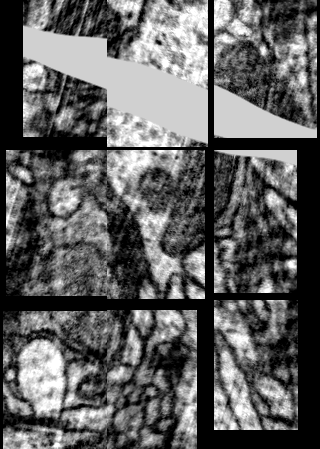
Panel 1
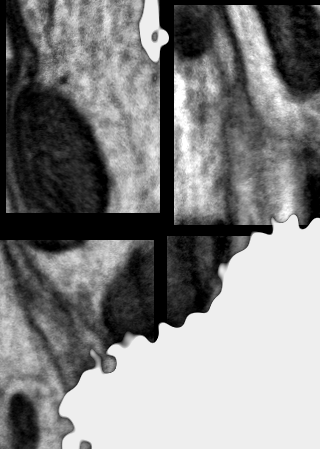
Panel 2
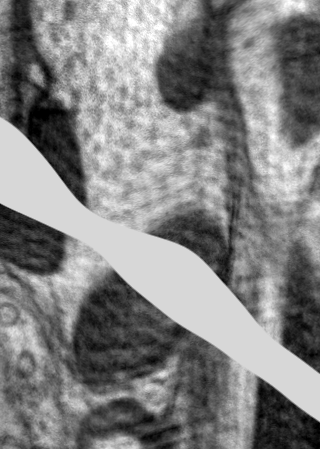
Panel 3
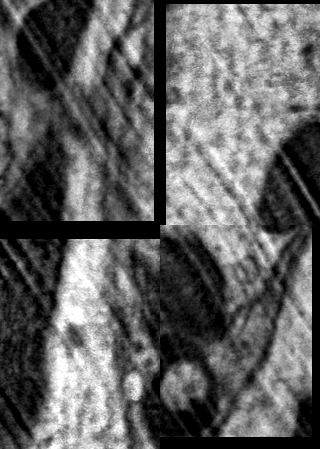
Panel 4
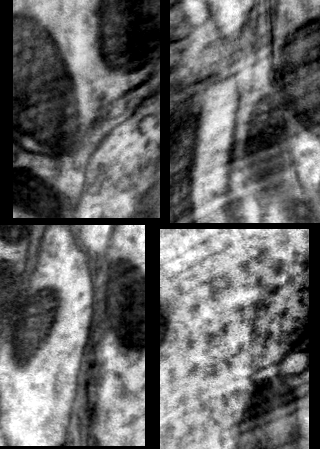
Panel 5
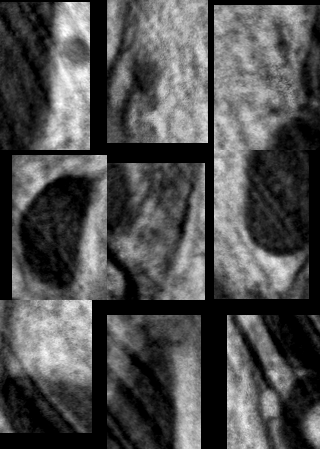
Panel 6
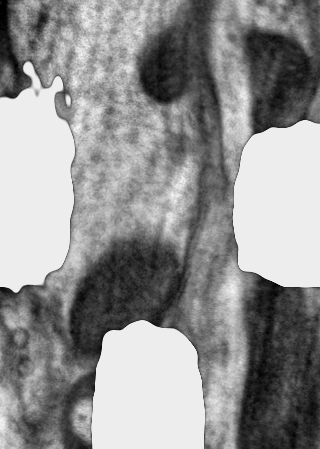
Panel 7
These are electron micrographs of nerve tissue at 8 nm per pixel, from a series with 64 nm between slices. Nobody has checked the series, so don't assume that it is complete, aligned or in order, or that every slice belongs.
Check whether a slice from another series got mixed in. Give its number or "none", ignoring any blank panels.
1

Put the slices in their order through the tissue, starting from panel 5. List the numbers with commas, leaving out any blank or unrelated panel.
5, 3, 7, 2, 6, 4

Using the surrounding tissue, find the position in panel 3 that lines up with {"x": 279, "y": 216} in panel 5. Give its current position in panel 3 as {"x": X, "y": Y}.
{"x": 184, "y": 445}

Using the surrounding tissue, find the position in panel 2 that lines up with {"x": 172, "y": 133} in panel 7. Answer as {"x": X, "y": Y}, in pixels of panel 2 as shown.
{"x": 194, "y": 92}

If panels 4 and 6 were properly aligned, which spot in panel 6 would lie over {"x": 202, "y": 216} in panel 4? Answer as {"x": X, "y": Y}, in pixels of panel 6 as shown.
{"x": 77, "y": 360}

